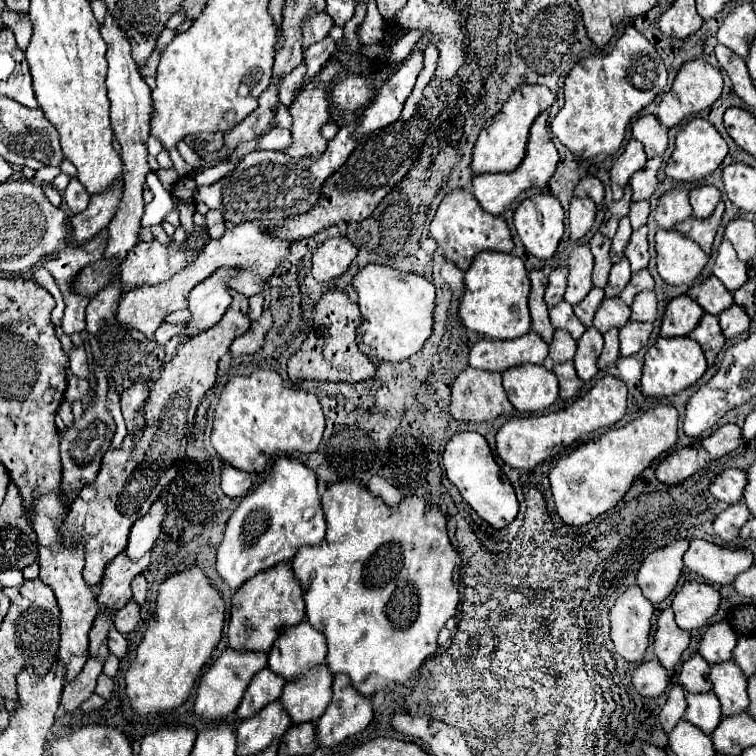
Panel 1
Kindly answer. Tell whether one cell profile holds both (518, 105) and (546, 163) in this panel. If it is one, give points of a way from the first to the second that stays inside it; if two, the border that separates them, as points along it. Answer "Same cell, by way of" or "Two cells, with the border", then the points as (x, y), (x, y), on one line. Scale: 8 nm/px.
Two cells, with the border (473, 176), (489, 173), (510, 173), (519, 168), (522, 160), (526, 157), (529, 131), (534, 120), (540, 114), (549, 111)

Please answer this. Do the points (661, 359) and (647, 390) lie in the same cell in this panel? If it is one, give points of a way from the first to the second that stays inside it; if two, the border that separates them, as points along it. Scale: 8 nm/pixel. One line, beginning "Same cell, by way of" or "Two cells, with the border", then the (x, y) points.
Same cell, by way of (658, 378)

